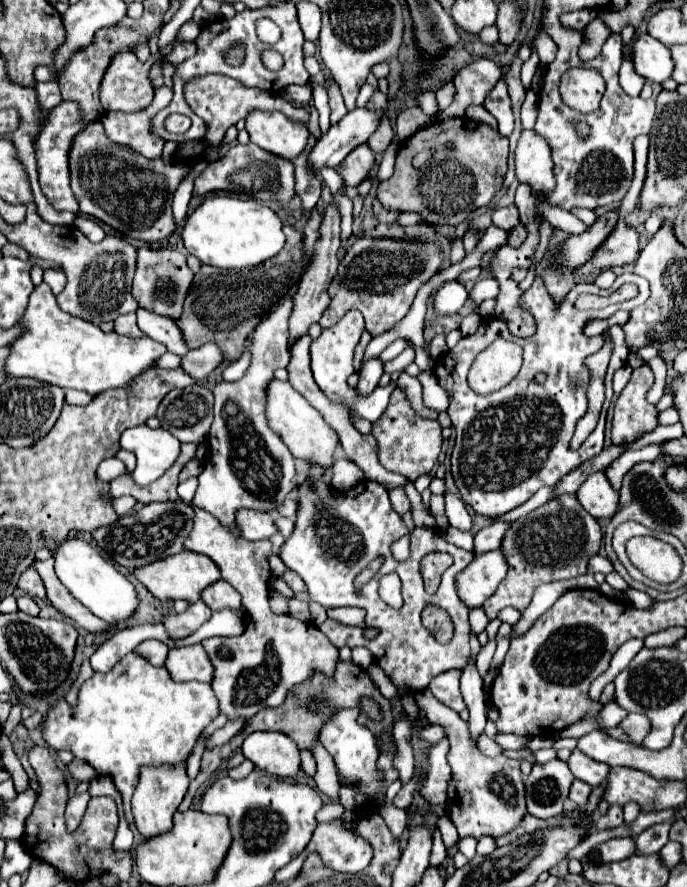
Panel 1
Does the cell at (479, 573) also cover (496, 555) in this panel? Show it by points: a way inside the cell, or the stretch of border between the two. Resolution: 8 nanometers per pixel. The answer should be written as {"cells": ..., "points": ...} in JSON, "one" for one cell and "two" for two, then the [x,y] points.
{"cells":"one","points":[[479,566]]}

